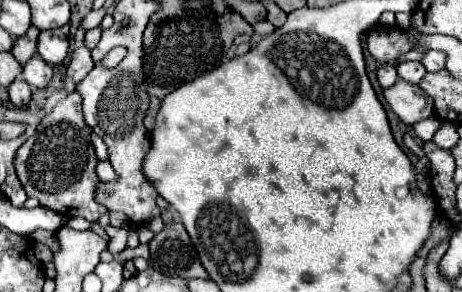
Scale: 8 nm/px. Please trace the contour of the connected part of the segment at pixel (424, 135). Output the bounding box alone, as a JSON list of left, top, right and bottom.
[412,115,442,143]

